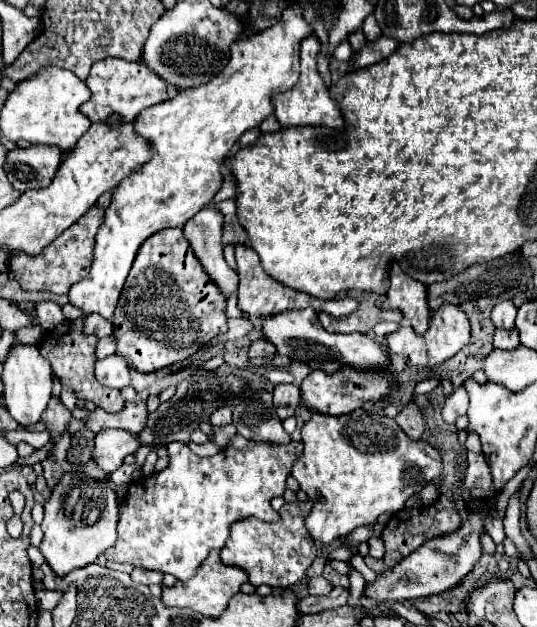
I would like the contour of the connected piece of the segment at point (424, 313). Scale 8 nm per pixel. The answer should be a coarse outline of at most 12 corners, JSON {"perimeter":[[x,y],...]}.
{"perimeter":[[390,271],[388,309],[400,309],[418,335],[430,323],[426,285]]}

